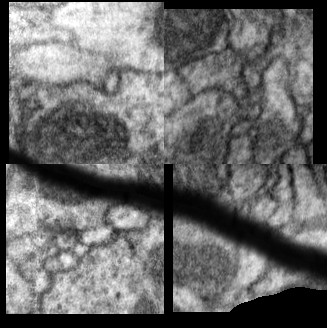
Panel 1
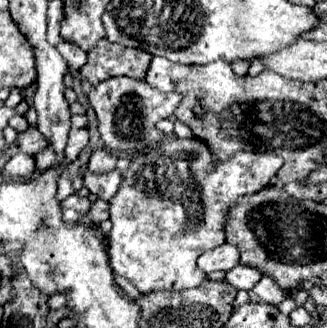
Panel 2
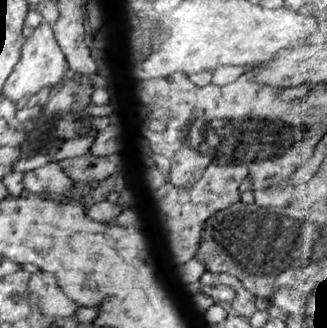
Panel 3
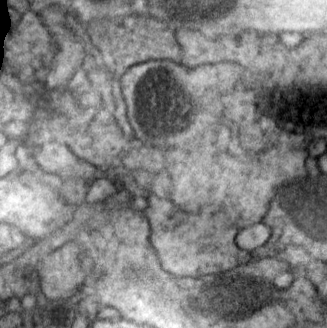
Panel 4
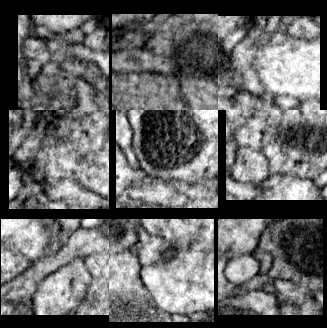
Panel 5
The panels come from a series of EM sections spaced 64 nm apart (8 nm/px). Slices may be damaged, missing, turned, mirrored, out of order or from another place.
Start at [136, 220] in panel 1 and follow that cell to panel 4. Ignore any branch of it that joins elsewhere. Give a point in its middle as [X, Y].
[294, 256]

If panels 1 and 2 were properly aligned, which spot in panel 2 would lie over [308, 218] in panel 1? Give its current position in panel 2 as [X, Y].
[37, 215]

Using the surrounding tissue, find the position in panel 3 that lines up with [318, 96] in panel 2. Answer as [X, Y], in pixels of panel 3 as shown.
[280, 103]

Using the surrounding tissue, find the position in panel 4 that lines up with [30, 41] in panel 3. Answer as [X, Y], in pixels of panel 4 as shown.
[15, 21]

